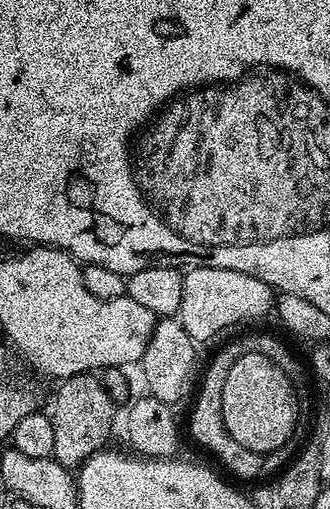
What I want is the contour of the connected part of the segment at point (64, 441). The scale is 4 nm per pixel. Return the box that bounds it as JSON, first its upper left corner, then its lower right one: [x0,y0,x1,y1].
[49,374,116,470]

